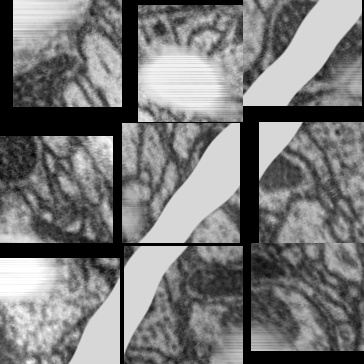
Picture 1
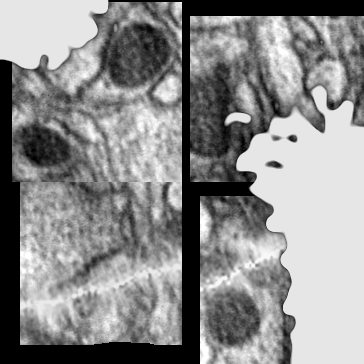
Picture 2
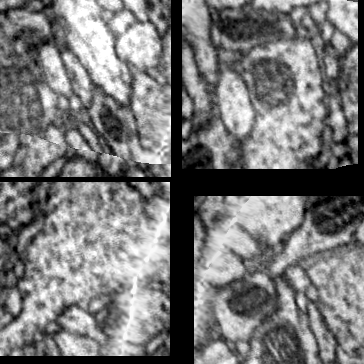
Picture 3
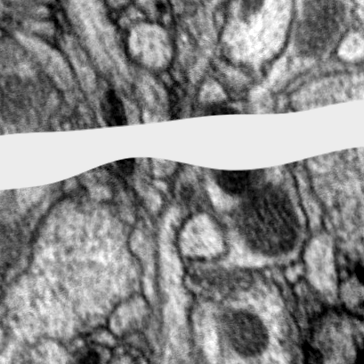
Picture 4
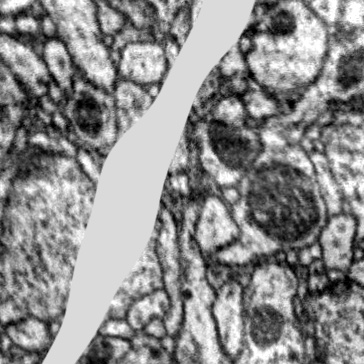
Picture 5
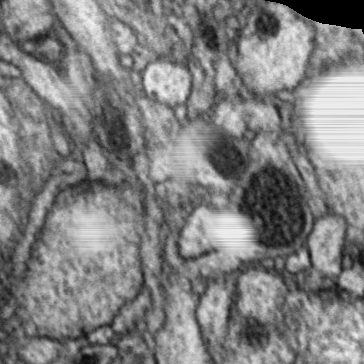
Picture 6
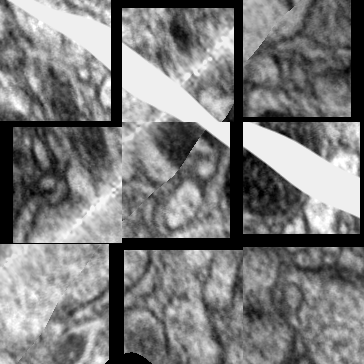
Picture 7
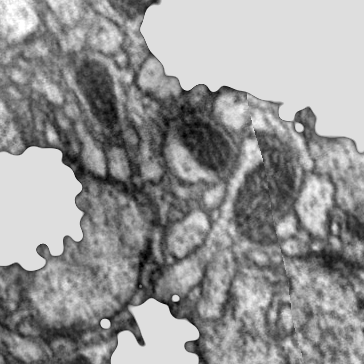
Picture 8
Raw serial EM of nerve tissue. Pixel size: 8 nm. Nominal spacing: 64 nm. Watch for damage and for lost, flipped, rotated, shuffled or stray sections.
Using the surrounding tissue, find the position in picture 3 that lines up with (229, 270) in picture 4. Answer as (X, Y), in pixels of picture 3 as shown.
(256, 16)

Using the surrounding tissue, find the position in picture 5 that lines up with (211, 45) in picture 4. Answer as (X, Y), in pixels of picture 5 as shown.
(233, 67)

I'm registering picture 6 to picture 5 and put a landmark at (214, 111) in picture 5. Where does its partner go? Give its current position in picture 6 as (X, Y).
(212, 123)

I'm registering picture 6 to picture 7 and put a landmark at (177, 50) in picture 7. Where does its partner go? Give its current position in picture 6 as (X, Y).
(205, 50)

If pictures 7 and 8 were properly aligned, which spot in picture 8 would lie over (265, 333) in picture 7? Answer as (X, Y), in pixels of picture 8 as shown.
(259, 355)

